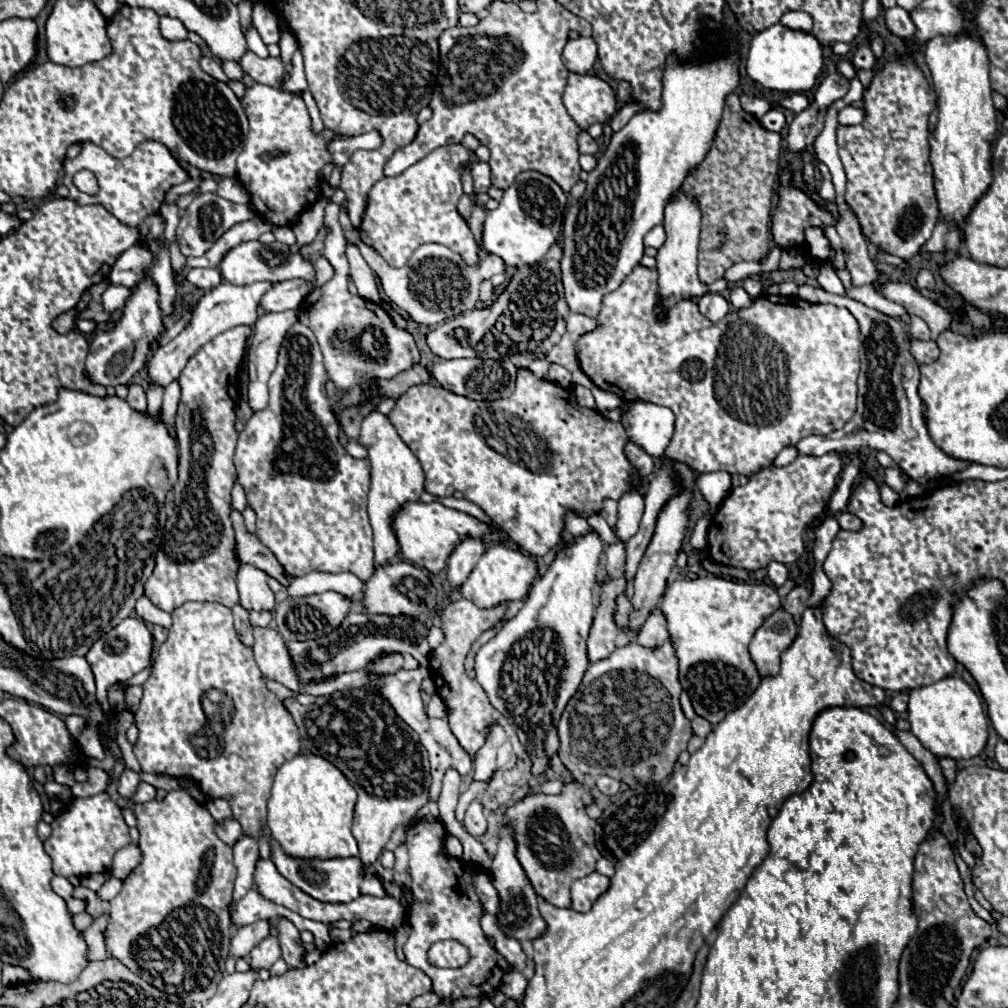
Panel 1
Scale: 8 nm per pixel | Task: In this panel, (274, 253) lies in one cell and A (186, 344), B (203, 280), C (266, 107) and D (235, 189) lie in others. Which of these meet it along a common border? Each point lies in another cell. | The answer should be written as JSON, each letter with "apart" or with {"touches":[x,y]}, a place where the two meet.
{"A":{"touches":[247,285]},"B":{"touches":[220,274]},"C":{"touches":[309,206]},"D":"apart"}

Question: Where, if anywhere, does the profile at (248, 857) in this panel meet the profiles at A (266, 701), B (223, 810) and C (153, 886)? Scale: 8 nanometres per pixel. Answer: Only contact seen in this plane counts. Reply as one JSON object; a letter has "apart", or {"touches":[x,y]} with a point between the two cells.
{"A":{"touches":[250,835]},"B":"apart","C":{"touches":[236,873]}}

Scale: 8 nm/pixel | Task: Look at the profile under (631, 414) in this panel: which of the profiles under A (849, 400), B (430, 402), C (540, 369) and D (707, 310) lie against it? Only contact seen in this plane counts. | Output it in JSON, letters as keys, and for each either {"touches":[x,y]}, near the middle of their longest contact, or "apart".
{"A":{"touches":[665,406]},"B":{"touches":[624,429]},"C":"apart","D":"apart"}

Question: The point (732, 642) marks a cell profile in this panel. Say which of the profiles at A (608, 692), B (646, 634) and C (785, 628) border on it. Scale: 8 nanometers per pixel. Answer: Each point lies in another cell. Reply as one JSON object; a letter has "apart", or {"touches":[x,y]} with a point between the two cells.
{"A":{"touches":[677,664]},"B":{"touches":[664,623]},"C":{"touches":[750,642]}}

